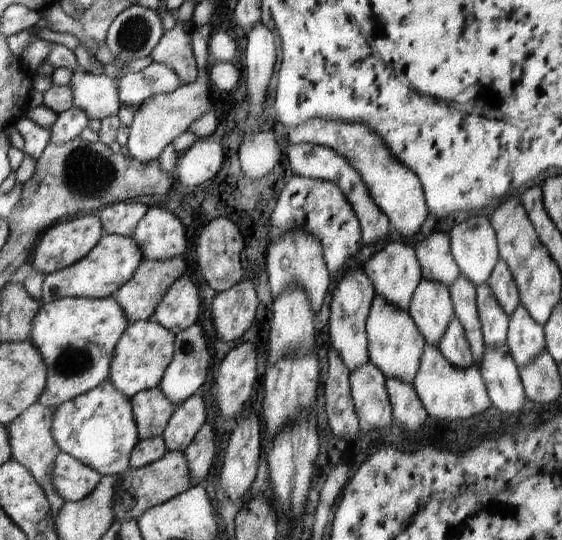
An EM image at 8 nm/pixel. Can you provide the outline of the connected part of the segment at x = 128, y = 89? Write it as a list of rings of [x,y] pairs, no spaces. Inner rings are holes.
[[[155,61],[136,73],[121,75],[117,81],[120,103],[136,109],[149,97],[159,93],[170,93],[179,87],[177,73]]]

